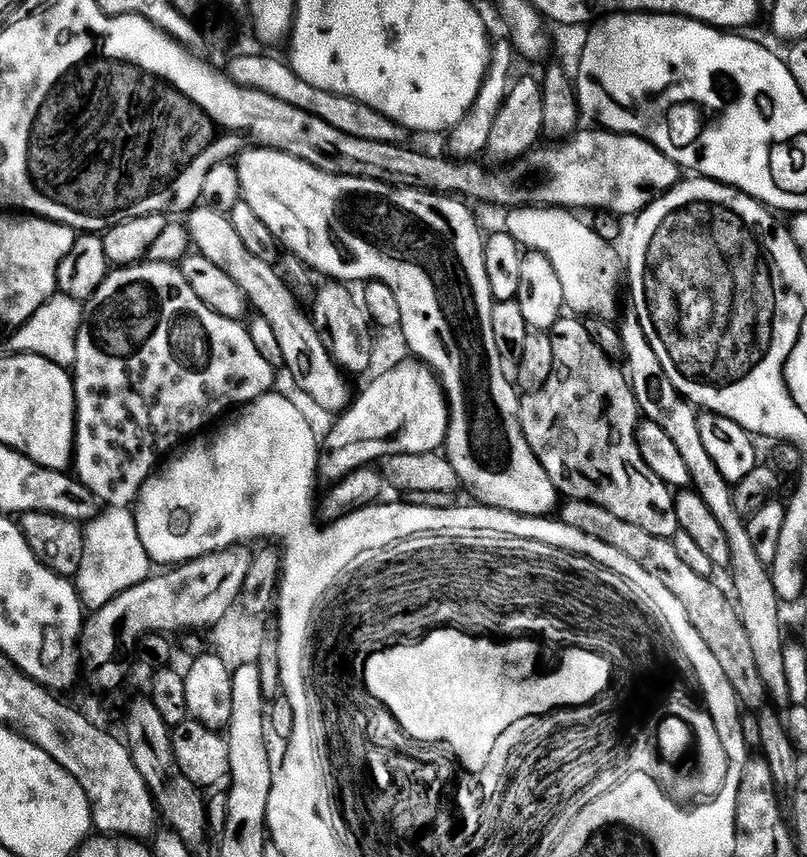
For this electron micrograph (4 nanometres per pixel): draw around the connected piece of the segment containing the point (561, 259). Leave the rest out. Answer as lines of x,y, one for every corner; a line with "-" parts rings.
516,206
509,209
505,231
515,239
519,247
527,251
538,252
552,264
560,286
563,290
565,307
572,310
575,315
587,316
592,312
608,320
618,312
618,298
620,296
620,280
622,284
622,258
612,248
609,241
602,239
596,230
588,223
578,220
573,211
564,208
550,208
547,206

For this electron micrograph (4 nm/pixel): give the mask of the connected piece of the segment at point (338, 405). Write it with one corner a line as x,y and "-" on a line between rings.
210,206
193,208
186,216
191,247
218,266
218,270
224,270
238,284
249,307
253,311
255,309
270,328
291,382
291,399
302,404
306,398
310,405
326,414
343,413
352,401
348,378
336,365
311,317
305,311
302,312
293,292
268,263
248,250
239,230
228,220
231,219
225,213
215,212

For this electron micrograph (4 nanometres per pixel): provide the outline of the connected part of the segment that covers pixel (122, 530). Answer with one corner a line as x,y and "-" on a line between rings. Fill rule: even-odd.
109,507
107,510
104,510
101,516
94,516
95,515
87,521
87,524
89,523
88,528
86,524
86,527
83,529
84,549
82,550
80,568
74,577
74,583
81,605
88,610
102,608
112,599
118,598
124,591
130,590
131,587
138,586
139,583
149,578
154,568
151,558
148,557
142,546
141,539
138,538
136,517
127,507

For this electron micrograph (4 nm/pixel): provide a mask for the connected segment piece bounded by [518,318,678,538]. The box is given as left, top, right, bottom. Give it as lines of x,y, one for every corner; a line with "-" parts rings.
560,318
550,331
553,372
537,393
530,393
521,399
519,430
548,475
549,485
561,497
602,506
610,514
622,518
622,522
638,526
640,533
672,538
678,532
673,511
673,489
641,467
637,445
632,445
636,436
636,419
640,420
642,415
632,395
629,377
623,371
620,373
608,361
607,354
592,341
591,334
584,329
583,319
570,319

